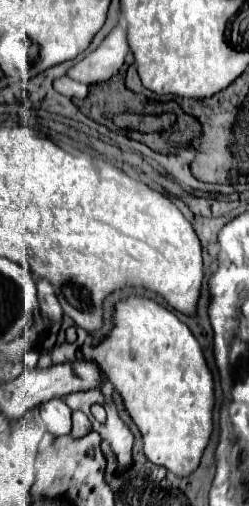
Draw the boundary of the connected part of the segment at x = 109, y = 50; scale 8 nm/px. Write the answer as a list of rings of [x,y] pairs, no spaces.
[[[119,23],[109,33],[109,37],[95,51],[91,51],[83,61],[79,61],[75,67],[71,67],[67,75],[71,79],[77,79],[87,85],[105,83],[113,75],[119,73],[119,69],[125,63],[127,53],[129,53],[127,27],[125,27],[125,23]]]

